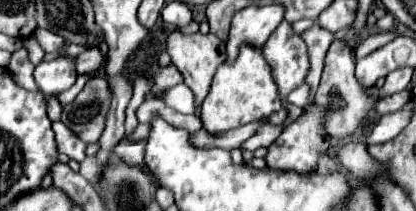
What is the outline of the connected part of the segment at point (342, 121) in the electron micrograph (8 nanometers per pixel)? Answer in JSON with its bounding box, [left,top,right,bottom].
[315,41,383,139]

